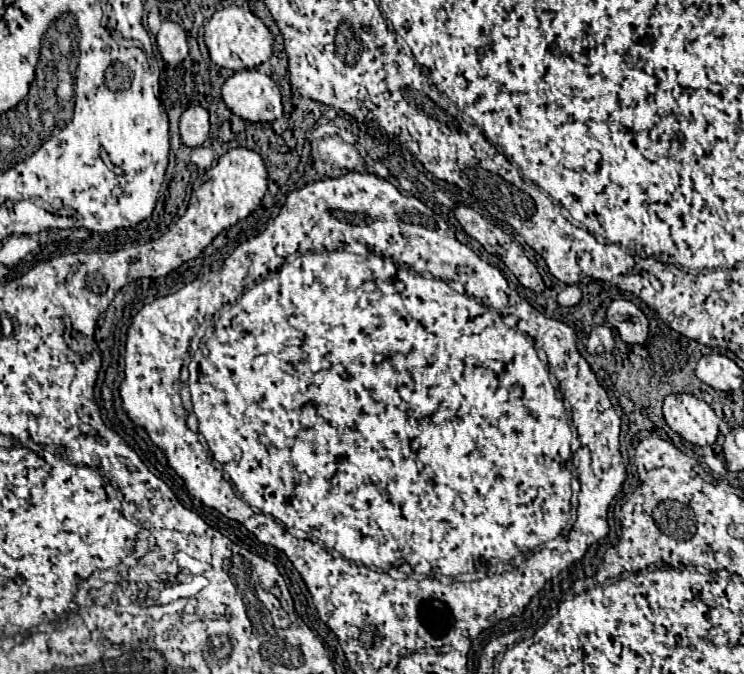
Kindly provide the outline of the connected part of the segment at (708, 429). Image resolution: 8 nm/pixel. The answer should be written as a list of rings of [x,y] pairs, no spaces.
[[[669,394],[663,402],[663,416],[669,428],[691,444],[707,446],[717,440],[719,420],[705,400],[691,394]]]

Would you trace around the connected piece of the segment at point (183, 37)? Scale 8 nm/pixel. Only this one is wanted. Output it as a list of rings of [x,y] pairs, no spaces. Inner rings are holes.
[[[165,20],[157,34],[157,46],[167,64],[179,64],[189,54],[187,32],[177,22]]]

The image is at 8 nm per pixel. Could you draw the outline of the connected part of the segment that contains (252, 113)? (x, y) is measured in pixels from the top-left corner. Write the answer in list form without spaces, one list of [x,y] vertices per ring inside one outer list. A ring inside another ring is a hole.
[[[241,70],[229,76],[221,96],[233,114],[249,122],[273,122],[283,114],[277,84],[257,70]]]

